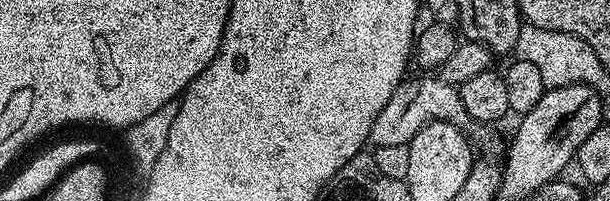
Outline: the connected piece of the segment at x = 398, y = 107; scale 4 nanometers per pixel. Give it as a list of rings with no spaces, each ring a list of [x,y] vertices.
[[[439,77],[421,78],[425,79],[406,78],[401,86],[395,89],[395,93],[391,93],[391,101],[387,101],[387,105],[383,105],[383,113],[379,113],[379,117],[375,117],[375,125],[371,125],[369,143],[373,147],[407,145],[415,137],[415,133],[419,133],[419,129],[423,129],[429,123],[453,123],[457,127],[464,128],[470,122],[467,109],[463,109],[460,90],[454,84],[444,83]]]

